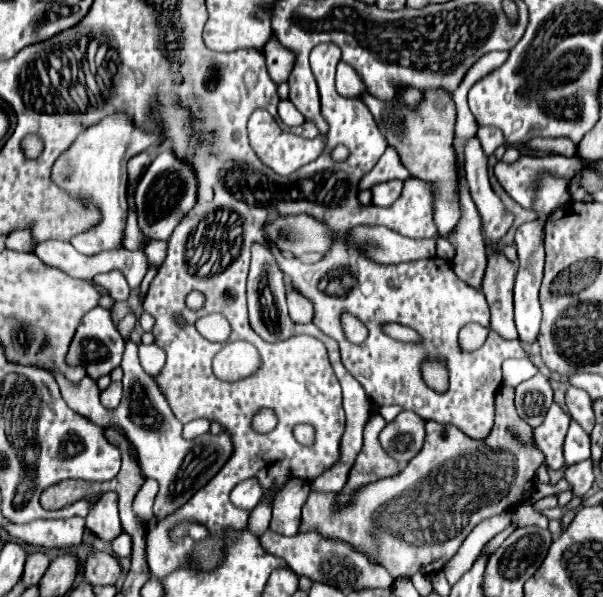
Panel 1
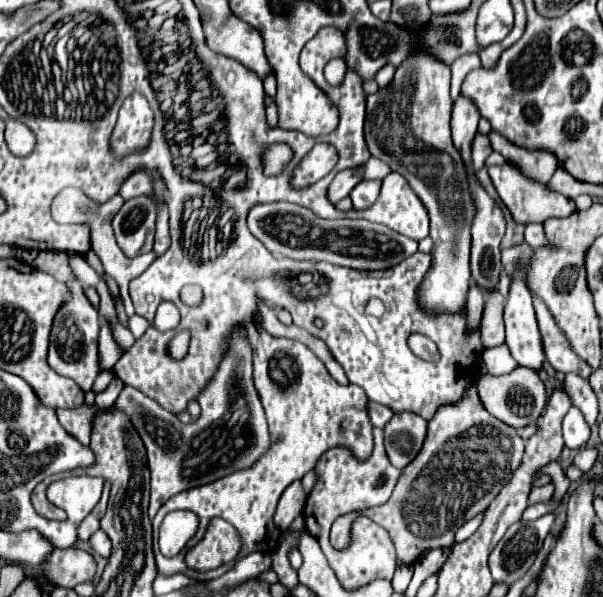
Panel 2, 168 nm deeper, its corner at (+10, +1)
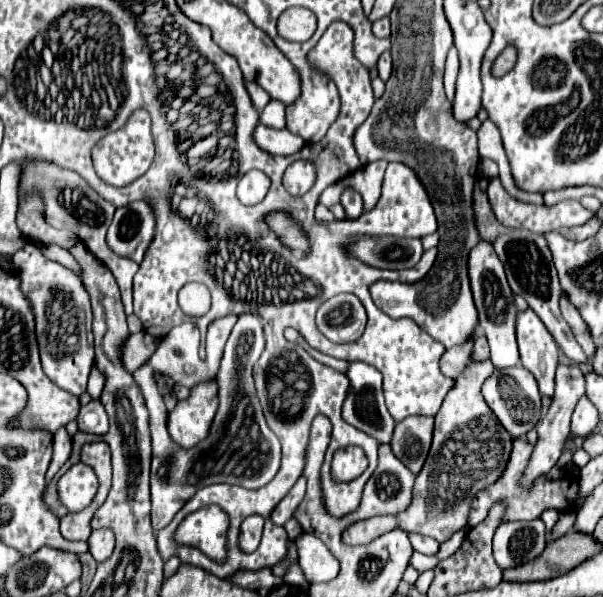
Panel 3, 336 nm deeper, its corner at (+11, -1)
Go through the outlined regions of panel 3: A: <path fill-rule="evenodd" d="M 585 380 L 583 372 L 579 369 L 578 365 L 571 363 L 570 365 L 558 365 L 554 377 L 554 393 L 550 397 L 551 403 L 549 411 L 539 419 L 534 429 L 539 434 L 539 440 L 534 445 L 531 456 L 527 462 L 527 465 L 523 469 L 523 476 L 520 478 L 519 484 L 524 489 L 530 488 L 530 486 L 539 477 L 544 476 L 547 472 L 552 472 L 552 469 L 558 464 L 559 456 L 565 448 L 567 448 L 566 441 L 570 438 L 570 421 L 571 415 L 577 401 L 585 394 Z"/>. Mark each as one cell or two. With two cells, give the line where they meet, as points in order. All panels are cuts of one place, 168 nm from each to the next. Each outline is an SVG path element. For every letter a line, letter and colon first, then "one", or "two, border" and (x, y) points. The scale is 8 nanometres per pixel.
A: one

